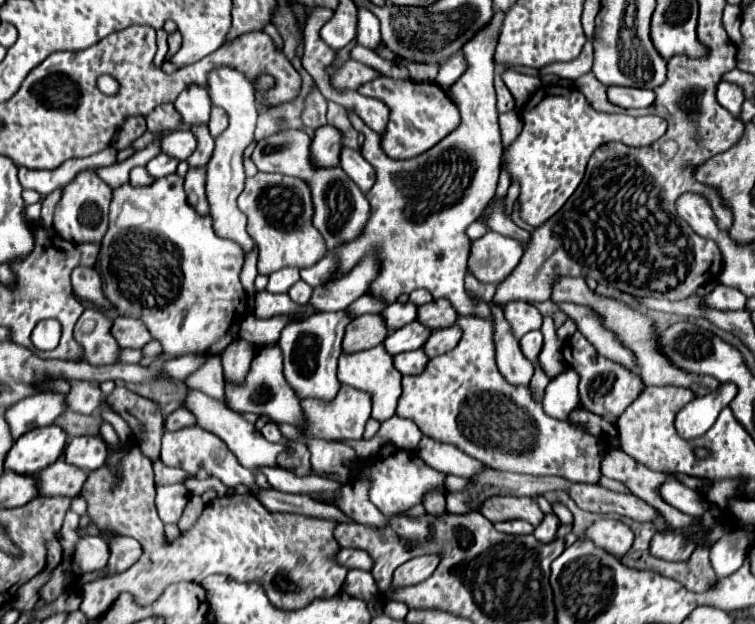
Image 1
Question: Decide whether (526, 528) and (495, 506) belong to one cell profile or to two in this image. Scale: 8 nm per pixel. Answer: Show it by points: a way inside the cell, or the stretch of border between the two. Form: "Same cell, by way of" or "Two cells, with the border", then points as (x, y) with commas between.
Two cells, with the border (494, 524), (497, 522), (521, 519), (524, 521), (528, 521), (528, 523), (531, 523), (535, 528)

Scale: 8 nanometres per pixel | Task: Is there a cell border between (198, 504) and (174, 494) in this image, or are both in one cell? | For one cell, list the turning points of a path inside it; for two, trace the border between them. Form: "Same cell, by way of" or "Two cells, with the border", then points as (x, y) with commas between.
Two cells, with the border (177, 524), (183, 514), (183, 511), (191, 495)

